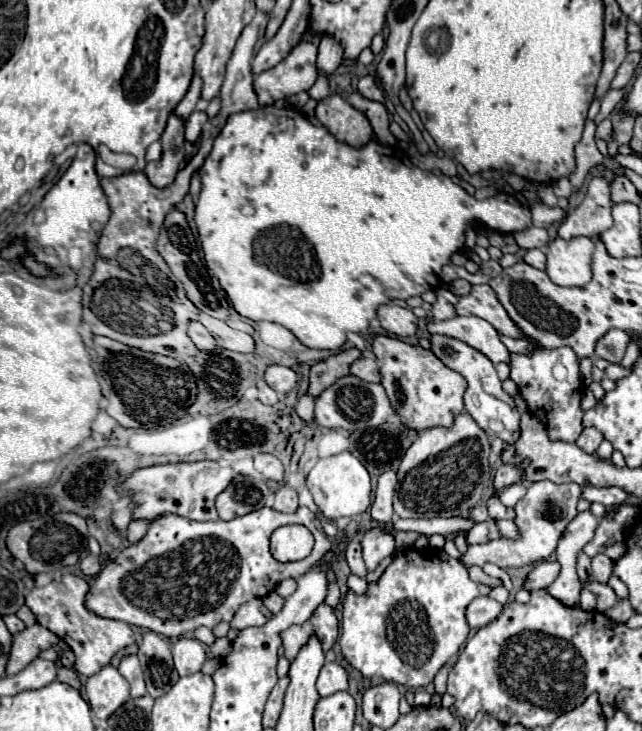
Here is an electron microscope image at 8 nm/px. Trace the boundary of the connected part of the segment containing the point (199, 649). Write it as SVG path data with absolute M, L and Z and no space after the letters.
M178 638L172 644L172 654L174 654L174 666L180 676L200 672L206 660L206 650L196 638Z

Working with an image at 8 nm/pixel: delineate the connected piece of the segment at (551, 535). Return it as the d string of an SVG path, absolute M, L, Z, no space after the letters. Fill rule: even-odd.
M540 480L530 484L528 494L518 500L518 504L514 506L516 512L516 526L520 532L520 538L498 538L492 540L490 544L478 544L478 546L470 546L468 552L462 556L462 562L466 566L478 564L482 566L484 562L496 562L500 568L520 568L526 566L530 562L540 562L546 560L548 556L552 556L556 552L556 544L562 538L562 532L566 528L566 524L570 524L570 520L574 520L576 512L576 502L580 500L582 494L582 486L580 484L556 484L550 480Z

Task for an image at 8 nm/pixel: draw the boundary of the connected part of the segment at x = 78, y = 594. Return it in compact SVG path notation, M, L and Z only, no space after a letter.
M66 574L58 582L54 580L48 586L30 590L26 594L26 606L34 612L36 620L44 628L58 634L74 650L74 654L76 654L76 664L74 664L76 672L80 672L84 676L92 676L92 674L100 672L104 666L108 666L116 652L120 652L122 648L134 644L136 638L134 638L134 630L126 622L100 618L100 616L88 612L86 606L84 606L86 594L88 594L86 580L80 578L80 576L74 576L74 574Z

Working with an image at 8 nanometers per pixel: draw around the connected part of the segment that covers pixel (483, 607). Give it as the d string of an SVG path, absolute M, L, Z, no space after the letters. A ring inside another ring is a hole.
M478 596L476 600L470 602L468 610L466 610L466 620L472 628L482 628L486 624L490 624L500 612L502 612L502 604L492 600L490 596Z

